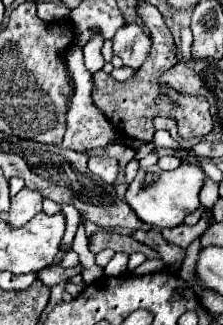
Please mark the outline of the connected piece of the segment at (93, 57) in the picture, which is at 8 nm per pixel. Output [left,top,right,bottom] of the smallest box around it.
[84,33,105,73]

